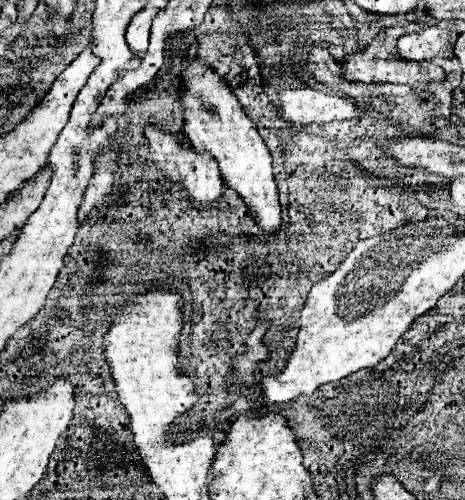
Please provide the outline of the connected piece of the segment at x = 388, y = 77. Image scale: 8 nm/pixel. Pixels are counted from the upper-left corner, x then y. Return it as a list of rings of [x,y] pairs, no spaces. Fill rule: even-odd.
[[[398,24],[394,28],[384,28],[380,34],[364,48],[362,52],[348,54],[348,58],[342,62],[342,76],[346,80],[360,80],[360,82],[394,82],[394,84],[408,84],[412,88],[422,88],[426,82],[440,80],[442,70],[438,66],[430,66],[428,62],[412,62],[398,56],[396,40],[406,34],[406,24]]]

